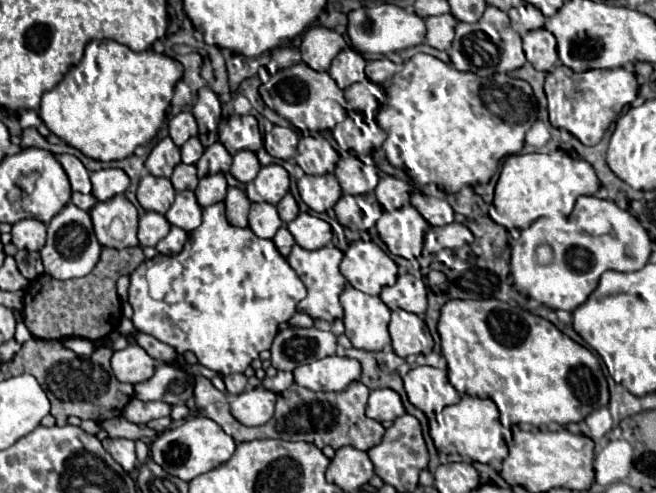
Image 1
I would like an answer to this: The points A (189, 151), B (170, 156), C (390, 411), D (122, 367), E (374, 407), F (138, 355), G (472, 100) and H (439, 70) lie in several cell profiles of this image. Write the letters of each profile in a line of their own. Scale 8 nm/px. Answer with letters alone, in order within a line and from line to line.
A
B
C E
D F
G H

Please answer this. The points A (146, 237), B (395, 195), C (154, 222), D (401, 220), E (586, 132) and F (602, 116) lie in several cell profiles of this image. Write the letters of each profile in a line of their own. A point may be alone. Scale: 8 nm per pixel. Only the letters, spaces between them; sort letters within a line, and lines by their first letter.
A C
B
D
E F

